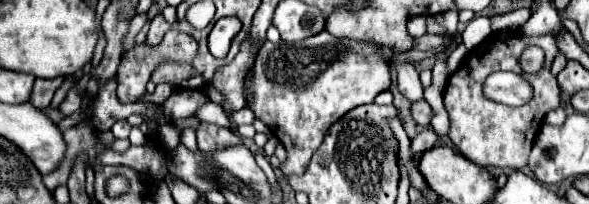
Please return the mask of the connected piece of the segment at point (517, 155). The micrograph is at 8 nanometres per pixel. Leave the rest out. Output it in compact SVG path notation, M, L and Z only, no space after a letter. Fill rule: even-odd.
M501 30L493 32L485 42L477 48L469 50L461 60L457 72L453 72L447 80L447 88L443 92L443 102L449 114L449 140L459 148L459 152L479 166L501 166L521 170L527 166L527 156L533 146L533 138L541 128L545 114L555 110L561 102L561 86L557 78L551 74L551 62L557 56L557 36L553 32L543 36L523 36L519 30ZM527 46L541 46L545 50L545 66L539 74L523 74L517 64L519 54ZM509 70L521 74L535 90L531 102L525 106L513 108L501 102L493 102L483 94L483 82L489 74Z

